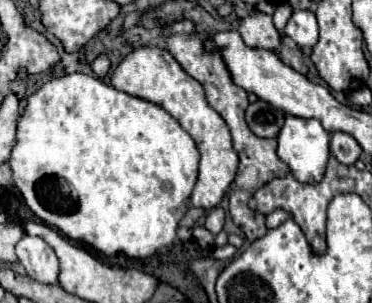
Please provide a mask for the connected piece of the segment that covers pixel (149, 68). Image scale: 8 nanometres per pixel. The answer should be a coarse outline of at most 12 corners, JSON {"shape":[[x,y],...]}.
{"shape":[[139,46],[111,84],[159,104],[197,142],[191,204],[219,206],[239,158],[203,86]]}

